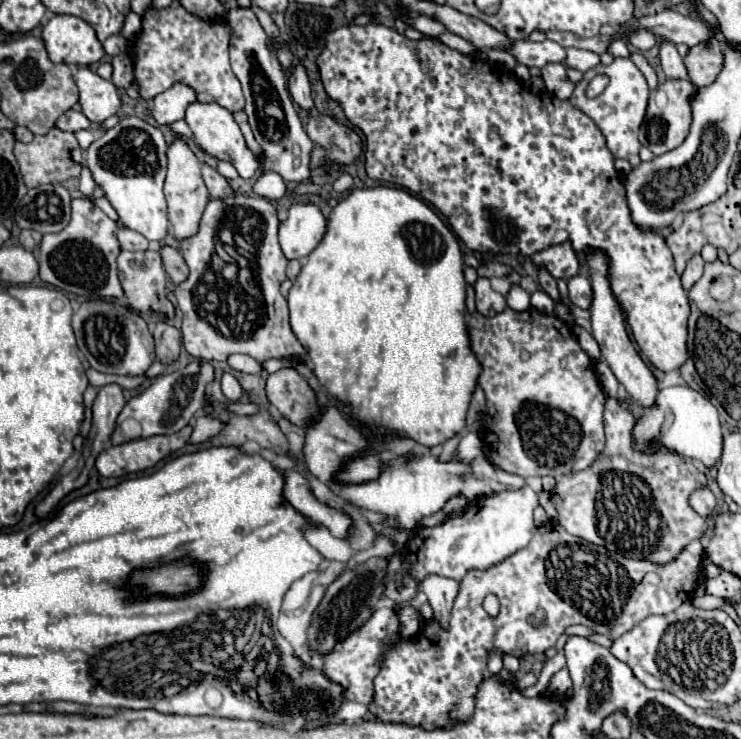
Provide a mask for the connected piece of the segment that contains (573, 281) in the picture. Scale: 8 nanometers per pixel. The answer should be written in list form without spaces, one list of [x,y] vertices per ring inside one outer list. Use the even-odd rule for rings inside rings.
[[[580,272],[568,280],[568,300],[578,308],[584,308],[584,310],[590,308],[592,288],[590,288],[590,280],[584,272]]]

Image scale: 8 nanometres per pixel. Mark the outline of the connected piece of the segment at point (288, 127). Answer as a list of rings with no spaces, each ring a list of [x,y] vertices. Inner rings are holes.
[[[236,6],[226,14],[224,20],[228,22],[228,26],[232,30],[232,42],[228,48],[230,64],[232,64],[236,78],[240,80],[244,96],[246,96],[244,112],[248,114],[252,132],[264,150],[260,162],[264,168],[278,172],[286,182],[304,182],[310,176],[308,160],[310,160],[310,150],[312,150],[314,142],[308,138],[308,134],[302,128],[302,122],[294,110],[282,66],[280,66],[276,54],[272,54],[270,38],[266,36],[266,32],[260,26],[252,8]]]

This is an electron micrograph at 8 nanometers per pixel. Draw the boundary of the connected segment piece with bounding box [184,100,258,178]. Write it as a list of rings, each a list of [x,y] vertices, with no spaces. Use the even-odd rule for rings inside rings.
[[[192,102],[188,104],[186,108],[186,116],[184,116],[186,124],[190,126],[190,130],[194,132],[194,142],[196,146],[200,146],[206,154],[218,158],[218,160],[226,160],[230,162],[238,174],[242,178],[252,178],[258,170],[258,158],[248,150],[246,142],[244,142],[244,136],[238,128],[238,124],[234,122],[234,116],[232,112],[228,112],[226,108],[218,106],[216,102]]]

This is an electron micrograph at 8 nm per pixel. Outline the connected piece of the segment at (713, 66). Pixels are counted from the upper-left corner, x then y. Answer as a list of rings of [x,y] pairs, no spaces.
[[[712,38],[710,44],[698,44],[690,48],[688,56],[684,58],[688,76],[698,88],[704,88],[716,80],[716,76],[722,70],[722,62],[724,52],[716,38]]]

